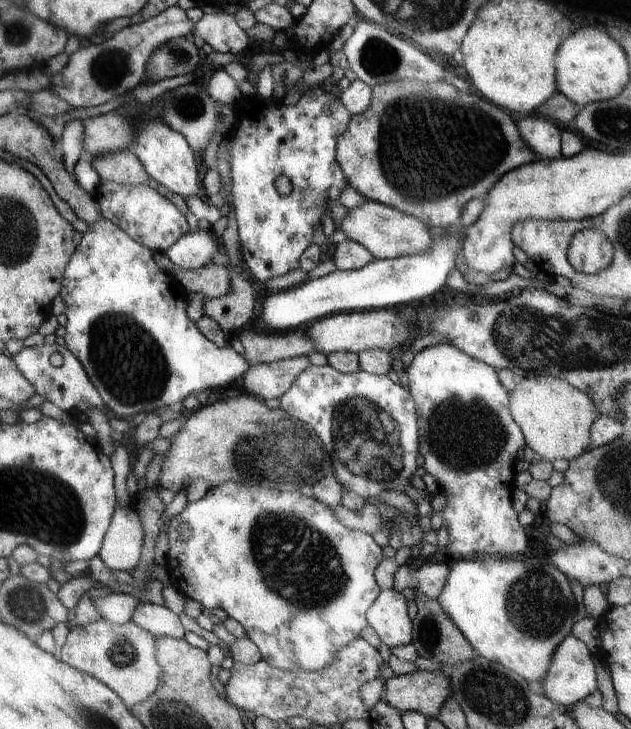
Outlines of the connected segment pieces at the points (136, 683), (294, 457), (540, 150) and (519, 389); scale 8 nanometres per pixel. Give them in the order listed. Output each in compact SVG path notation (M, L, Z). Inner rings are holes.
M100 618L97 622L69 628L67 639L59 650L59 661L107 686L129 708L157 689L160 667L154 654L155 641L156 636L134 623L111 625Z
M244 392L206 404L195 412L188 411L181 423L183 426L167 438L171 446L161 456L158 488L175 492L175 486L187 486L201 479L208 486L231 480L245 486L297 491L331 473L328 454L310 427L281 408L267 408Z
M527 116L515 124L521 141L535 160L557 159L560 155L560 130L543 118Z
M529 375L523 379L518 379L515 388L511 390L509 396L508 410L511 419L517 424L521 432L524 447L531 449L533 454L539 457L539 459L549 462L558 459L569 461L581 455L588 448L591 448L588 431L589 426L597 417L593 404L589 401L587 395L559 378Z

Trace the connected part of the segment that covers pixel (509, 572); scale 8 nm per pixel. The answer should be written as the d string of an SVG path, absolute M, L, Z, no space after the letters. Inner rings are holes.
M479 555L469 558L453 558L449 564L444 584L434 599L442 614L465 638L480 658L497 662L506 670L512 671L529 682L540 682L549 665L549 658L558 643L570 633L575 620L574 597L569 589L567 578L553 569L545 558L535 555L523 564L523 557L497 557Z

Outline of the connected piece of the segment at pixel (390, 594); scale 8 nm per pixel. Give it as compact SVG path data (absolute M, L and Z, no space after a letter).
M393 588L380 590L379 595L366 611L366 625L377 633L379 640L387 645L389 649L411 643L411 622L412 620L409 620L409 616L407 616L405 598L403 598L400 592L396 592Z

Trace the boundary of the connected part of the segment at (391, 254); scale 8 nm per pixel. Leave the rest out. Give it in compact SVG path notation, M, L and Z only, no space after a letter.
M368 199L360 206L348 208L338 229L347 239L361 244L373 259L393 259L402 255L415 255L430 246L434 231L428 230L417 218L401 213Z

